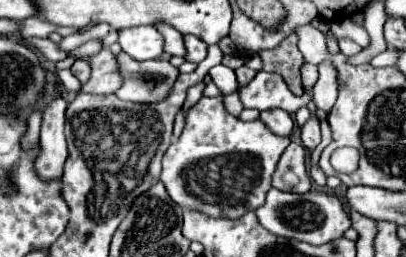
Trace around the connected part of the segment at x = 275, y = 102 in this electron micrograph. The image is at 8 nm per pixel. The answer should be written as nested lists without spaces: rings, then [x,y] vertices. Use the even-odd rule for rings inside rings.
[[[259,71],[254,81],[239,88],[238,92],[244,107],[254,107],[258,111],[280,107],[292,115],[298,107],[307,106],[313,96],[313,92],[307,89],[302,96],[295,96],[280,75],[268,71]]]

